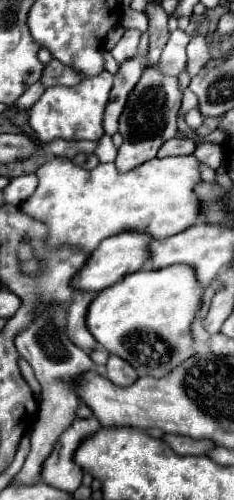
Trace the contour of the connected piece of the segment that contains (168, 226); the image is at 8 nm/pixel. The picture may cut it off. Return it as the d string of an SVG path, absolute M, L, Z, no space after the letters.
M195 155L151 159L127 173L119 173L113 163L99 163L93 171L85 171L71 163L67 157L55 157L37 169L37 191L21 205L21 211L33 219L49 225L49 245L75 245L85 253L91 253L103 239L119 235L123 231L147 233L153 239L165 239L195 225L201 217L201 201L195 193L195 185L201 181L199 161Z

